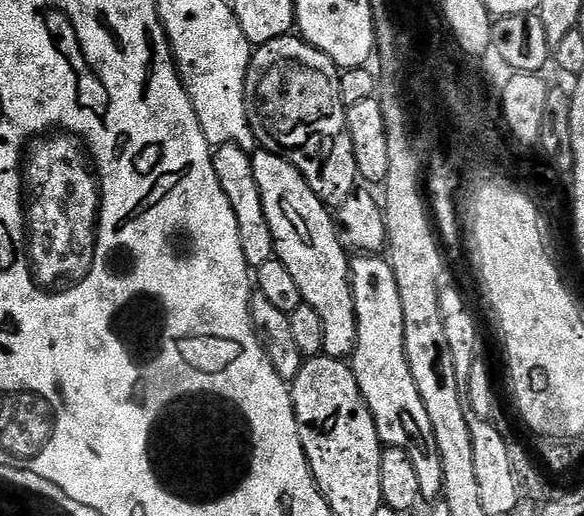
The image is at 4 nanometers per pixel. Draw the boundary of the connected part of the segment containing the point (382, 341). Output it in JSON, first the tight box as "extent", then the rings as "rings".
{"extent":[349,255,445,500],"rings":[[[359,255],[350,260],[350,265],[351,288],[357,313],[357,345],[349,366],[357,377],[363,400],[367,402],[367,408],[375,422],[380,444],[396,447],[401,449],[401,453],[407,454],[409,461],[413,461],[413,469],[417,469],[423,499],[438,500],[443,493],[445,473],[441,470],[441,453],[437,453],[437,437],[433,437],[429,413],[425,413],[421,393],[417,393],[417,381],[413,381],[413,373],[409,373],[409,361],[405,353],[405,317],[401,313],[401,293],[397,293],[397,277],[390,262],[379,255]]]}

